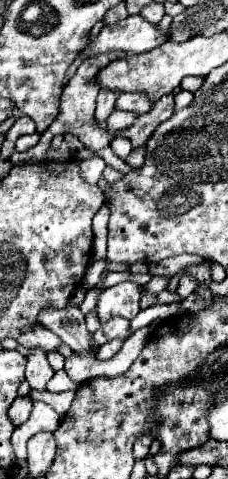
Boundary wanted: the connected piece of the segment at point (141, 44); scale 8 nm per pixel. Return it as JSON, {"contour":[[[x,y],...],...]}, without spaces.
{"contour":[[[127,16],[115,24],[109,24],[101,30],[101,34],[87,44],[87,56],[97,56],[111,50],[123,52],[143,52],[161,46],[167,40],[167,32],[159,28],[159,24],[147,22],[143,16]]]}

